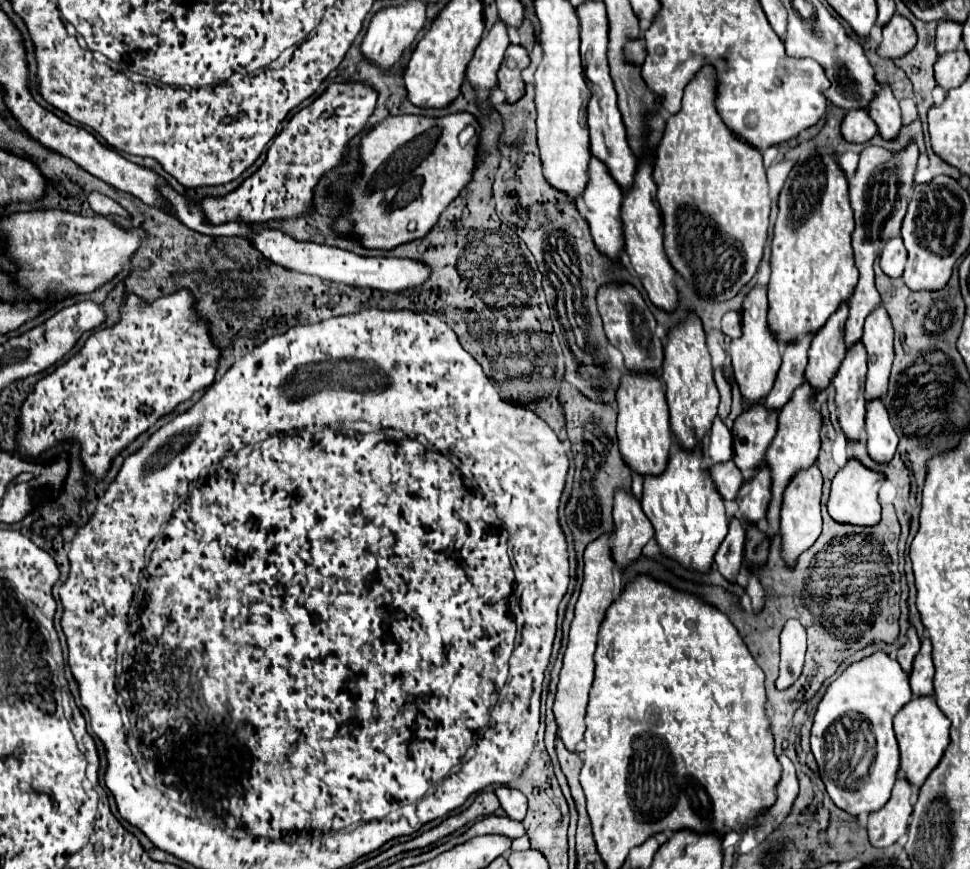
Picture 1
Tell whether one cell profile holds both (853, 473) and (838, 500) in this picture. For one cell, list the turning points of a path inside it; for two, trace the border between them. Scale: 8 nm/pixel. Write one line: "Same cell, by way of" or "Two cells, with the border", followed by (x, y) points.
Same cell, by way of (840, 485)

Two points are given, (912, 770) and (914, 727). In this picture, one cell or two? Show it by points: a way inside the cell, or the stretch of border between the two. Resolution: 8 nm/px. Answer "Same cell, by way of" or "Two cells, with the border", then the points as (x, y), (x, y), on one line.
Same cell, by way of (918, 749)

